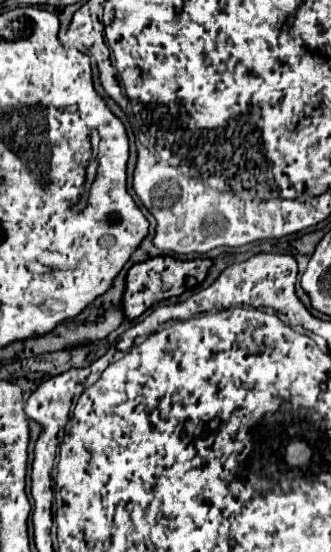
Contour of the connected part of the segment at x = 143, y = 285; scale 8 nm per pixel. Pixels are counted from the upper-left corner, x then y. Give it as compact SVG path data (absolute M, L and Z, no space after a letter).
M155 257L143 263L135 263L129 273L127 273L127 287L123 293L123 309L125 309L125 319L133 321L137 319L143 311L147 311L151 305L169 299L173 295L181 295L185 291L185 281L187 277L195 277L197 283L205 279L205 273L211 267L211 259L193 259L193 261L179 261L173 257Z

